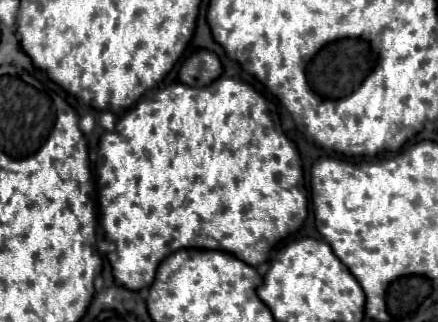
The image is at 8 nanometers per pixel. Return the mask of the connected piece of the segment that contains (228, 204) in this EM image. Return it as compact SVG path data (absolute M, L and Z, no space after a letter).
M220 77L208 87L188 87L182 83L174 83L162 91L156 91L144 99L140 99L130 111L126 111L122 117L118 117L114 131L106 133L100 137L102 145L98 143L98 157L94 163L96 171L96 189L98 189L98 207L100 207L100 227L104 229L104 237L116 245L114 251L108 253L108 263L112 267L112 275L116 285L130 289L130 291L140 291L148 287L154 281L154 273L158 263L168 257L170 253L178 249L210 249L210 251L224 251L234 255L236 259L258 267L260 263L266 261L270 249L282 241L286 235L294 233L300 229L308 215L308 199L306 199L306 189L300 185L302 181L302 163L296 147L286 139L282 133L282 127L278 123L278 115L274 107L248 83Z

